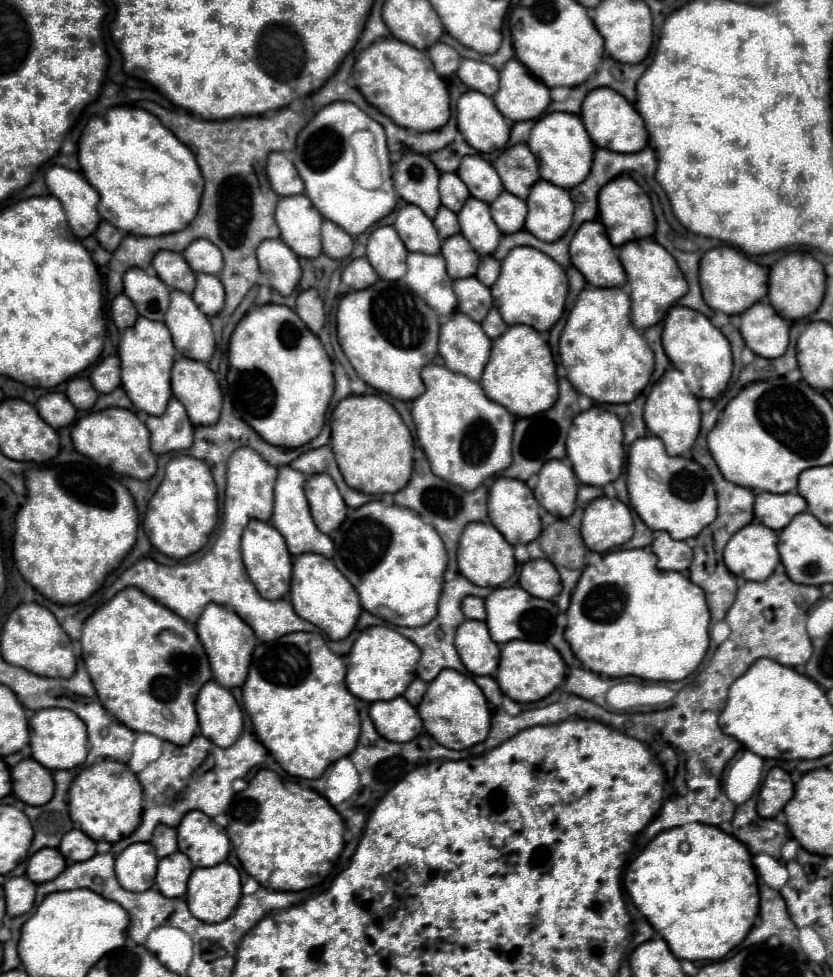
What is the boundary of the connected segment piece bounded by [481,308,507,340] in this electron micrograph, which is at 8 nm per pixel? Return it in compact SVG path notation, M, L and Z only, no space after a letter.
M491 308L491 312L487 314L487 318L481 322L481 326L483 326L483 330L485 330L485 334L493 340L493 338L497 338L499 334L503 334L505 330L507 330L507 324L503 322L503 318L499 316L499 312L497 312L497 308Z

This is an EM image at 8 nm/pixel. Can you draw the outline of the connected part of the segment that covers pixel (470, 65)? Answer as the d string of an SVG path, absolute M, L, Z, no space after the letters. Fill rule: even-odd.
M463 60L457 70L457 76L469 90L483 92L485 96L493 96L499 88L499 72L479 60Z

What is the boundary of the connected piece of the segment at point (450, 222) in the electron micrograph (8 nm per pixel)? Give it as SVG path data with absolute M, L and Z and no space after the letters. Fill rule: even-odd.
M439 208L437 216L433 218L433 224L435 224L435 230L439 234L441 240L447 240L455 234L459 234L459 222L457 222L457 214L451 212L449 208Z

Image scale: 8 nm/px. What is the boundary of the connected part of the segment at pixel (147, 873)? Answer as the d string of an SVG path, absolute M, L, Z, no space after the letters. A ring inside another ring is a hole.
M131 844L115 860L115 874L119 884L129 892L149 890L155 884L157 862L159 860L151 844Z

